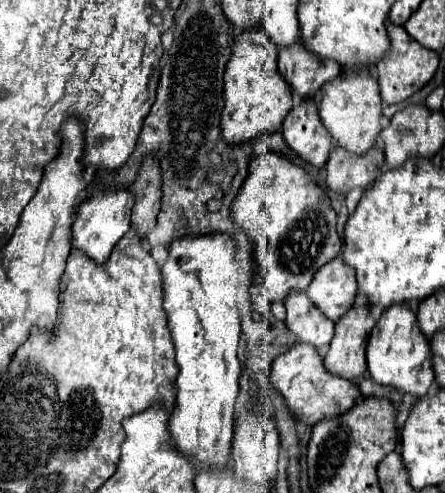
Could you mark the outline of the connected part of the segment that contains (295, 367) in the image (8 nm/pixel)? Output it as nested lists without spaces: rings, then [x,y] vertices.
[[[294,343],[284,355],[276,357],[272,365],[270,385],[286,399],[288,411],[308,425],[314,425],[324,417],[336,417],[348,411],[352,403],[362,397],[356,383],[348,383],[348,379],[336,379],[336,375],[328,375],[328,371],[324,371],[322,355],[314,347],[308,347],[308,343]]]

